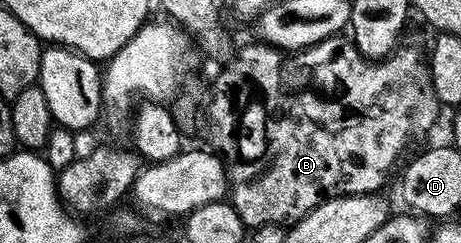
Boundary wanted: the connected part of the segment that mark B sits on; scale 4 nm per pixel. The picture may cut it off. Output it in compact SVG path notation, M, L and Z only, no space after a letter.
M347 35L327 37L306 49L296 49L294 52L264 43L256 44L245 46L240 53L238 50L224 64L228 65L220 71L219 78L215 81L215 90L211 93L211 106L207 109L208 142L206 141L206 144L223 158L223 164L227 167L229 200L237 211L237 215L243 220L243 224L248 227L256 227L261 224L279 224L290 227L305 215L309 215L309 211L313 211L313 207L334 197L348 197L358 193L379 193L382 185L387 181L387 176L391 173L391 168L395 164L397 164L396 166L400 164L399 156L402 155L411 133L415 137L425 136L434 127L435 120L438 119L439 112L441 112L424 54L422 52L419 54L411 45L405 46L406 44L404 44L382 59L372 59L364 57L362 51Z

